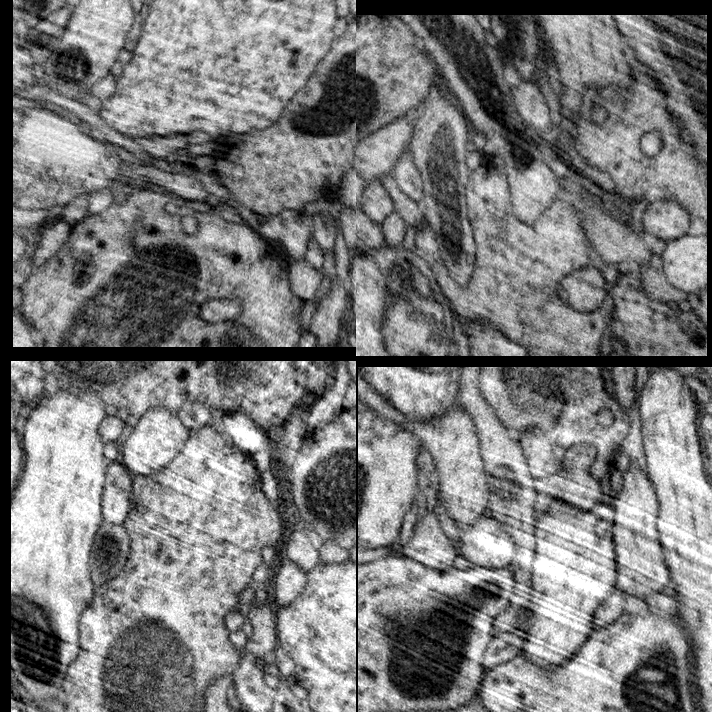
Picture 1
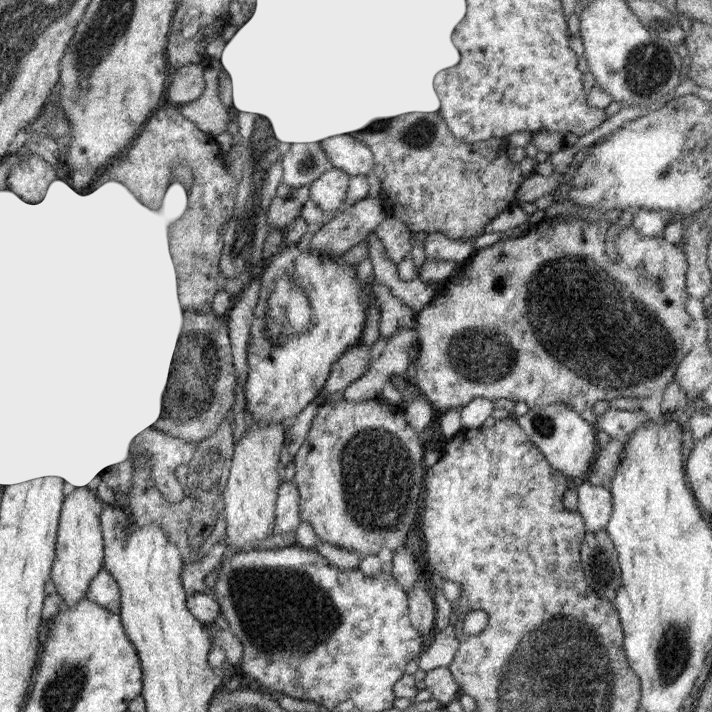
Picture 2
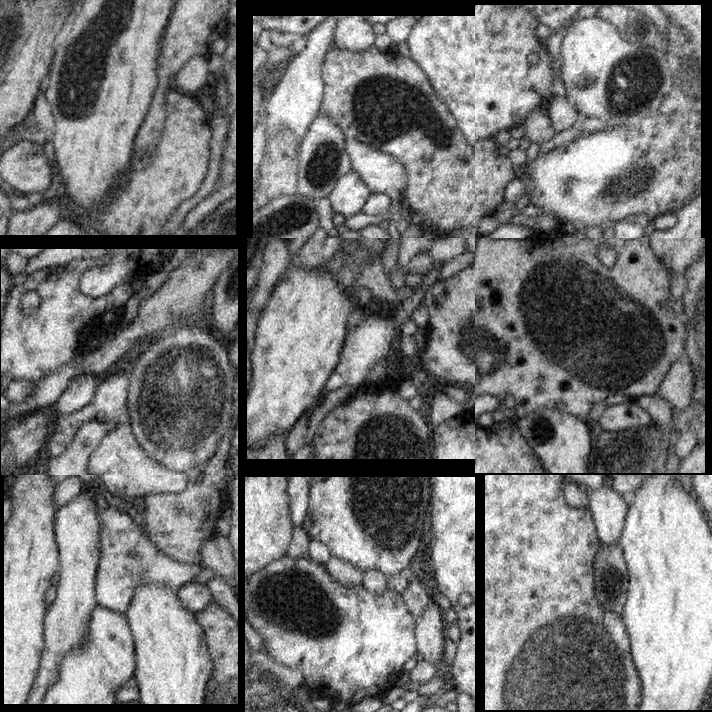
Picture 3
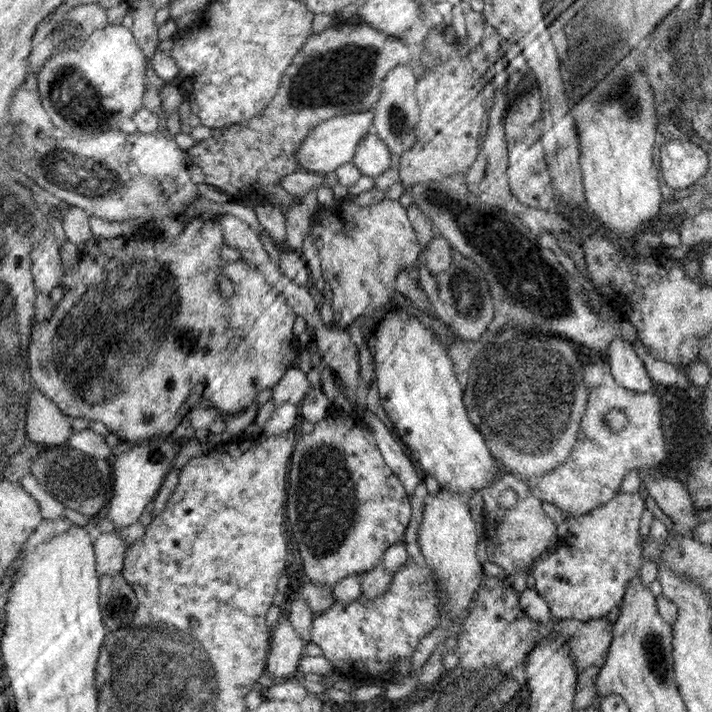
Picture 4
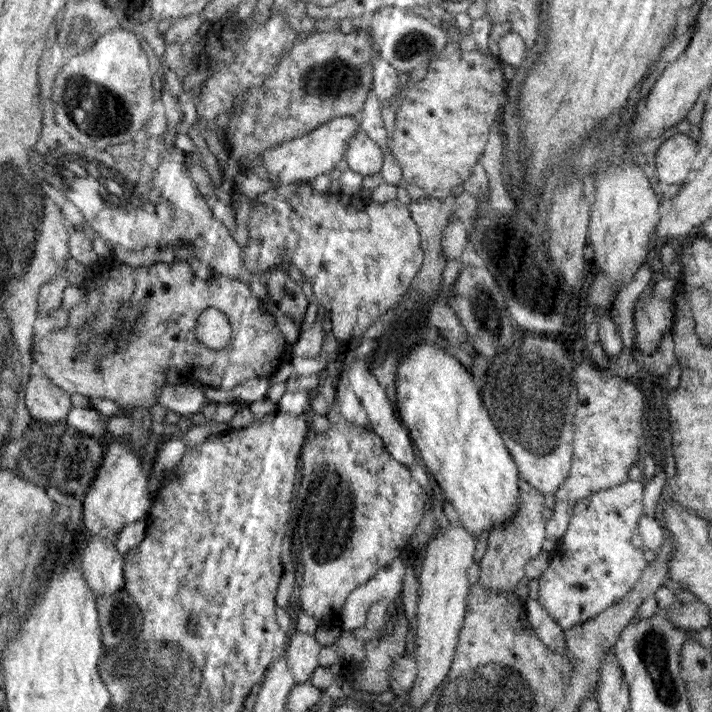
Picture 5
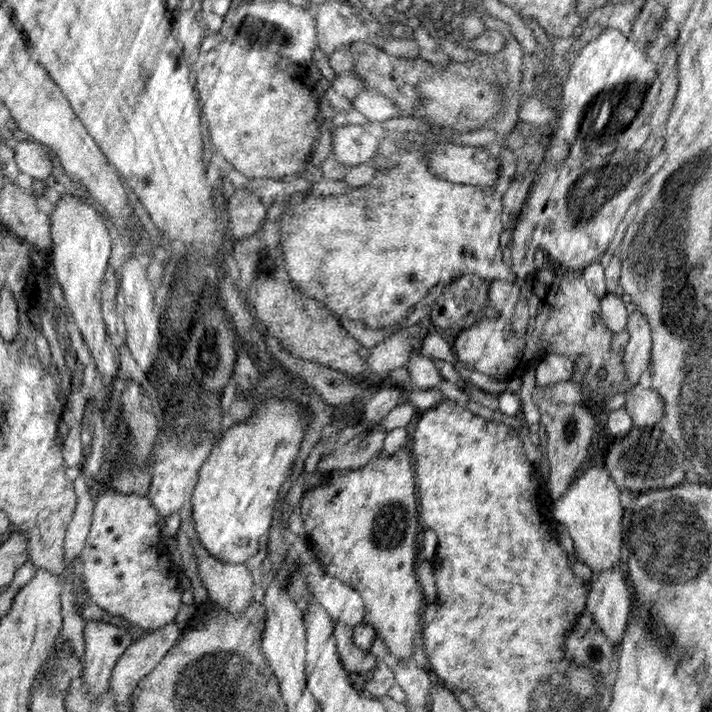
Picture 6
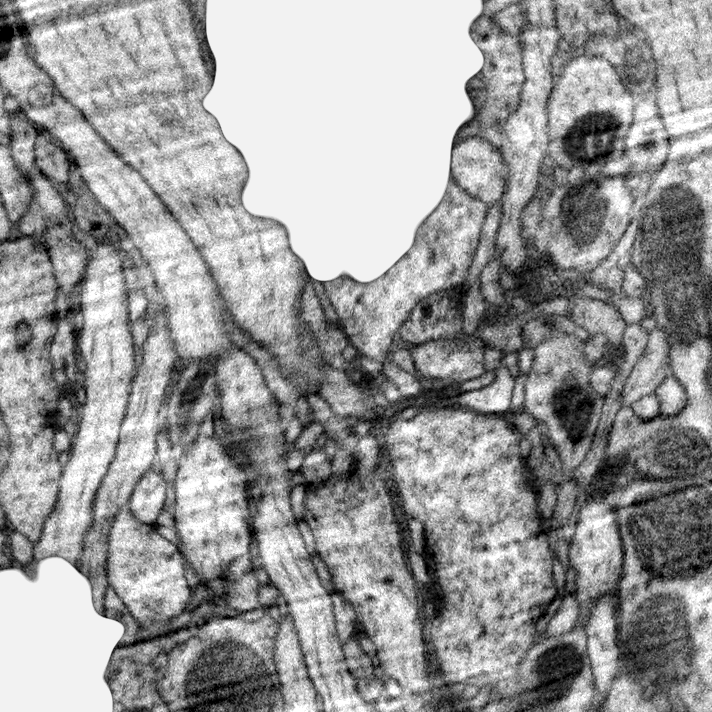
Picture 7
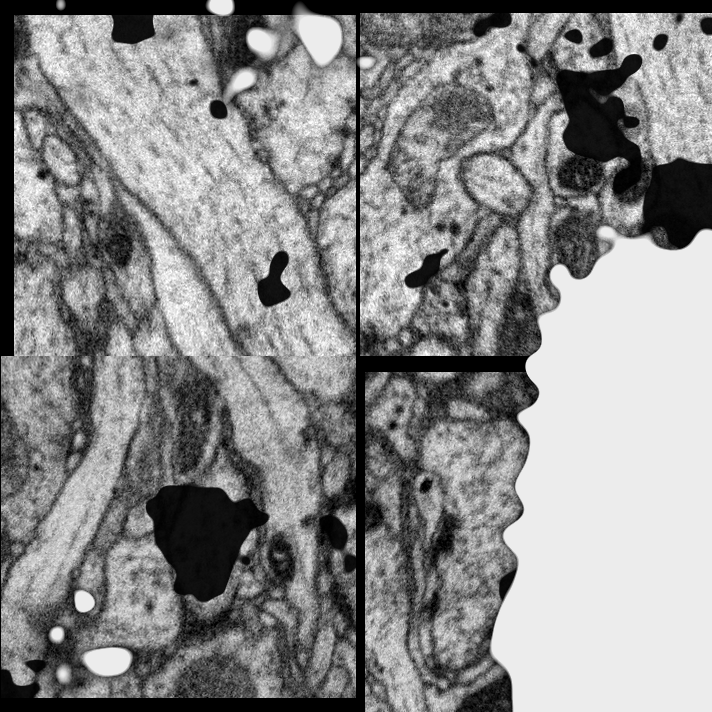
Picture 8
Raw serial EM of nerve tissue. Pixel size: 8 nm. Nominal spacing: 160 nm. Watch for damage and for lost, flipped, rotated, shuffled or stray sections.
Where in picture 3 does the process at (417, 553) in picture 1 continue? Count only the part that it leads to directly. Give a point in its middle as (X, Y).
(299, 482)

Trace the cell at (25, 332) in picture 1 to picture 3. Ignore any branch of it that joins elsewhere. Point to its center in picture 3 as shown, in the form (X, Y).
(677, 389)

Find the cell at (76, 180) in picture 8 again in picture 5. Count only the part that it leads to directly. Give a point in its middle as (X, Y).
(676, 158)

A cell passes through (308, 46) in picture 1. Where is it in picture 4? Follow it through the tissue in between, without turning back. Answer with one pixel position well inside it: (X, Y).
(229, 71)

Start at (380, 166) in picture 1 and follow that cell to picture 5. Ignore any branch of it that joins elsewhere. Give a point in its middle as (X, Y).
(297, 161)

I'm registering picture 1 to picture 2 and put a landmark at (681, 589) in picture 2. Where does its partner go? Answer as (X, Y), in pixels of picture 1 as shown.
(28, 591)

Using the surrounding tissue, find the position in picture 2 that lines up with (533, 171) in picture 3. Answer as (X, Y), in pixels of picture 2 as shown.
(544, 166)

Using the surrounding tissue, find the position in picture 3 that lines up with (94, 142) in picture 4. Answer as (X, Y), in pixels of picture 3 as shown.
(605, 148)

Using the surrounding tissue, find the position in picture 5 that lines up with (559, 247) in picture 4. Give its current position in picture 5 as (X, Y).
(559, 250)

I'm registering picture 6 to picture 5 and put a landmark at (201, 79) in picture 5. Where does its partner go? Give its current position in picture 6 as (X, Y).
(521, 80)

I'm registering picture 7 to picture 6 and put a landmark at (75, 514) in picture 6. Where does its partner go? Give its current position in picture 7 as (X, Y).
(67, 506)

